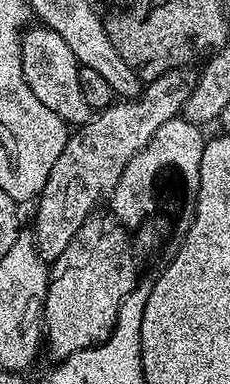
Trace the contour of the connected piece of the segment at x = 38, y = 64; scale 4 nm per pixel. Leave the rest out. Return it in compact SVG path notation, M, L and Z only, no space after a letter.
M30 27L22 35L22 70L28 87L32 87L32 95L48 107L48 111L56 111L67 126L77 127L88 123L92 111L88 103L80 95L80 83L76 72L76 62L72 55L72 47L64 43L58 33L45 27Z

